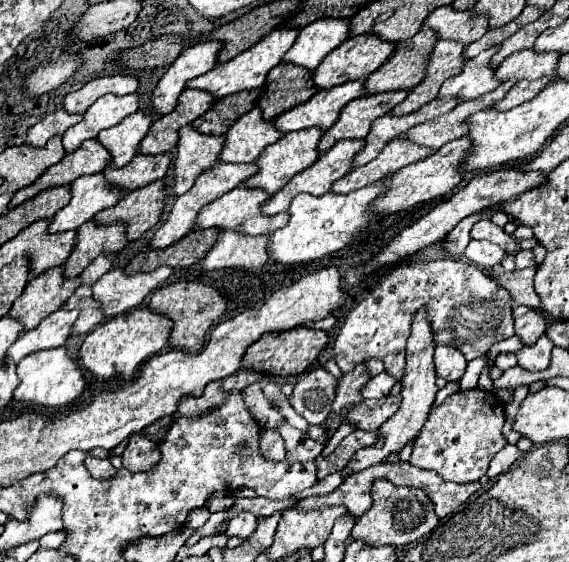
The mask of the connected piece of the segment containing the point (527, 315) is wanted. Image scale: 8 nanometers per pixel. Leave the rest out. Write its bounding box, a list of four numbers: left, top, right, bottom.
[513,306,547,346]

